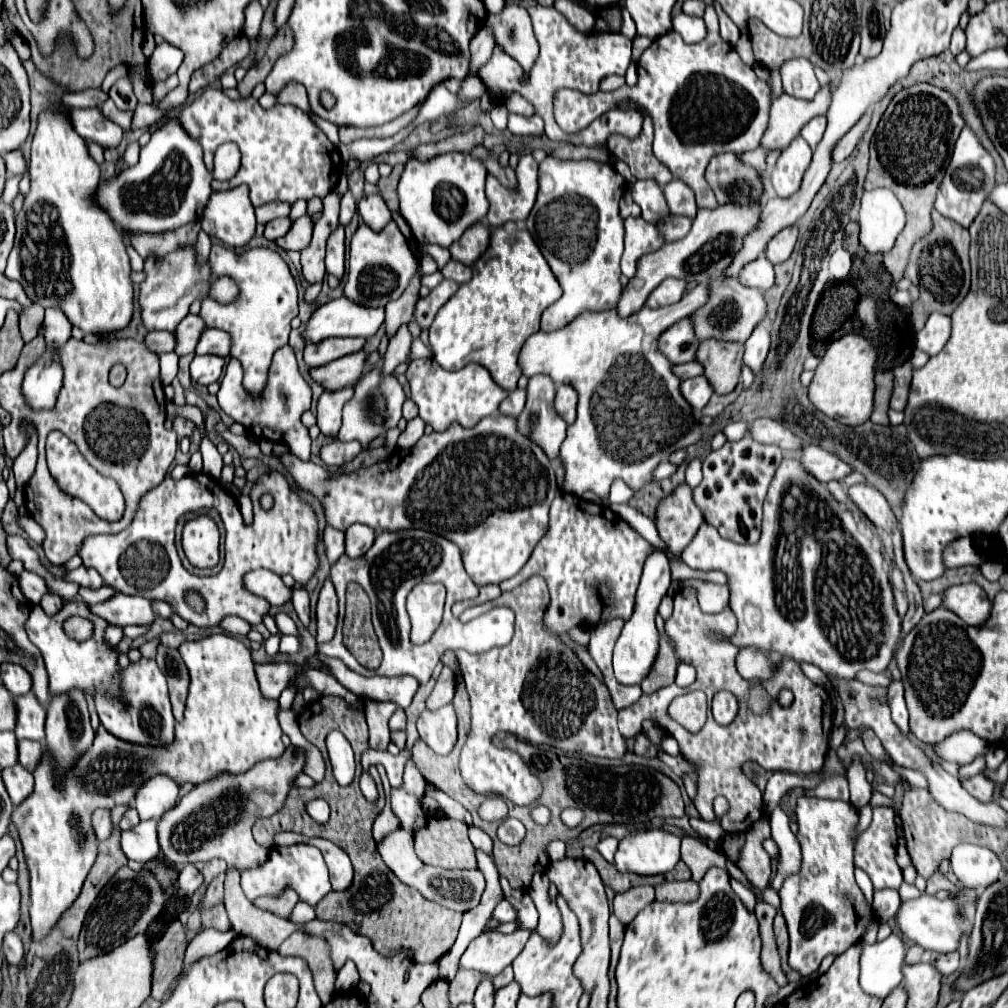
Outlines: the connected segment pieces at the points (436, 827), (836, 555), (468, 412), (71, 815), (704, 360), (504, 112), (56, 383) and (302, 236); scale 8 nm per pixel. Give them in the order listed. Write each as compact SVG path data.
M431 817L427 827L415 835L415 851L423 863L445 869L473 869L475 865L475 849L467 837L467 831L461 833L463 823L453 823L451 819Z
M783 459L769 485L763 503L763 533L757 543L733 543L723 539L713 525L703 523L683 551L683 563L703 571L717 569L727 575L731 593L729 607L739 623L733 635L733 643L737 647L757 647L767 653L777 651L781 657L789 657L797 663L811 663L829 677L829 687L835 701L835 727L841 727L845 721L845 711L841 699L837 697L839 681L855 679L863 667L867 671L883 673L893 661L895 649L901 641L901 619L895 611L885 559L877 557L877 553L871 549L871 543L859 535L851 513L841 511L839 503L831 497L825 485L811 477L795 459Z
M417 359L407 369L407 381L411 385L411 399L419 407L419 417L435 431L445 431L453 421L473 427L479 419L495 415L499 403L507 393L495 385L489 371L477 363L469 363L459 371L447 371L433 359Z
M221 633L221 635L209 635L199 641L185 641L179 647L179 653L189 669L189 697L185 707L185 717L181 723L175 723L175 739L173 745L163 747L149 747L149 745L133 745L129 741L121 741L113 737L103 725L99 725L95 733L93 745L83 753L83 757L75 763L73 769L69 769L63 779L53 777L53 755L43 747L43 757L33 771L35 777L35 789L33 793L15 807L11 815L11 823L15 825L23 851L27 869L31 875L31 925L33 925L33 939L41 939L49 933L49 929L57 923L61 913L71 907L71 903L77 899L83 881L89 873L89 869L95 863L97 857L97 839L91 829L91 813L97 807L113 809L117 805L133 805L133 797L137 795L137 789L155 775L165 773L167 777L173 777L177 785L185 783L205 783L221 773L245 773L249 767L257 765L257 761L263 759L277 759L285 745L281 741L281 727L277 721L277 707L279 703L275 699L267 699L259 691L259 683L253 671L251 651L235 637Z
M707 339L701 341L695 361L703 365L703 375L713 385L713 391L725 395L731 393L739 383L743 345L731 341Z
M498 104L490 112L490 118L495 127L501 131L507 128L508 110L503 104Z
M45 353L27 369L23 379L23 395L33 409L53 409L61 381L63 375L59 361L51 353Z
M299 217L293 221L293 229L285 233L285 237L279 237L275 243L285 249L285 251L301 251L305 245L311 241L311 231L313 231L313 221L311 217Z

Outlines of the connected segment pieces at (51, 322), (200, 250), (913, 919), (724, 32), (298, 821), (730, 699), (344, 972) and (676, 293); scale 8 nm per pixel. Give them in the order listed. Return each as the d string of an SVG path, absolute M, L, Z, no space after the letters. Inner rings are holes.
M61 309L45 311L45 331L43 337L47 343L65 343L71 337L71 323Z
M199 233L199 239L197 239L197 255L199 257L203 257L203 261L207 259L207 255L209 255L209 249L211 249L211 241L209 241L209 235L207 233Z
M927 893L919 895L917 899L907 899L901 901L899 911L895 913L895 923L903 935L903 939L921 945L925 951L937 951L937 953L949 953L959 947L961 935L971 933L973 921L969 919L959 919L957 915L957 905L949 899L939 901L937 897L931 897Z
M714 2L714 7L717 13L719 13L720 36L723 37L723 41L727 41L727 43L733 45L733 43L739 39L739 29L737 29L737 25L735 25L733 21L729 21L729 17L721 11L721 5L718 2Z
M329 759L325 761L327 761L327 773L321 783L317 783L311 789L293 787L289 799L285 799L285 805L281 811L277 811L277 815L255 821L253 825L255 841L271 847L271 839L275 833L297 831L313 837L325 837L331 839L333 843L343 843L343 851L353 861L355 869L353 883L345 891L329 891L315 905L317 919L351 925L361 935L369 937L375 951L379 951L381 955L391 957L397 951L405 951L409 953L411 959L437 961L455 943L463 914L441 907L429 899L423 899L419 891L407 887L405 883L399 883L399 879L393 875L393 871L383 863L381 855L377 853L377 843L371 835L373 819L379 813L381 803L369 803L361 793L359 785L341 787L331 773ZM313 797L323 797L331 805L331 819L325 825L317 825L313 819L309 819L305 811L305 803ZM369 805L375 805L375 809L371 809Z
M719 691L713 697L713 717L719 725L729 725L739 711L739 703L737 697L729 691Z
M347 961L344 966L338 971L335 981L335 991L346 991L360 981L359 974L355 964L352 961Z
M665 279L657 289L653 289L653 293L649 295L647 299L647 307L665 307L665 305L671 305L671 303L677 303L681 297L683 297L683 291L685 291L685 281L681 279Z

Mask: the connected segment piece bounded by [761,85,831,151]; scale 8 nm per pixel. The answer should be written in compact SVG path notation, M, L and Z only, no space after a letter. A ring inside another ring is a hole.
M823 85L811 101L801 101L783 93L777 97L769 111L769 125L761 137L761 147L767 151L785 149L793 137L799 135L801 127L817 117L825 115L831 105L831 85Z

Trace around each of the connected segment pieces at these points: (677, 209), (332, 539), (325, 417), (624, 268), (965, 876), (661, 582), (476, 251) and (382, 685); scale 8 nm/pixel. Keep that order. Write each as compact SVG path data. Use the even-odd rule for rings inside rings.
M673 179L671 183L667 183L663 187L663 193L665 193L665 199L667 199L671 215L695 217L695 213L697 213L695 197L693 197L693 191L683 181Z
M331 525L325 527L323 531L323 543L325 546L325 555L329 563L333 565L345 553L345 541L343 541L343 531L333 529Z
M345 387L339 391L325 391L317 403L317 425L323 435L335 437L341 427L341 411L343 405L351 399L353 387Z
M641 217L625 219L625 253L621 259L621 273L631 279L637 271L637 261L645 253L653 253L663 245L663 239L653 223L645 223Z
M963 843L953 849L951 869L963 887L981 891L993 885L1003 871L1001 861L993 851L971 843Z
M655 551L647 557L643 577L641 577L641 587L637 591L637 605L633 617L625 623L621 637L617 639L612 656L612 666L615 677L621 685L637 685L641 679L649 673L655 657L657 657L657 647L659 647L659 631L655 627L655 615L659 609L661 599L665 597L667 589L671 583L671 571L669 571L669 561L661 551Z
M475 223L457 239L457 243L449 247L449 253L453 261L473 265L487 247L489 247L489 227L485 223Z
M316 653L315 656L321 663L325 663L327 673L337 677L337 681L353 691L357 697L369 697L375 701L391 701L403 709L407 709L413 701L413 695L417 693L417 679L411 675L405 677L363 677L347 669L347 665L339 659Z

